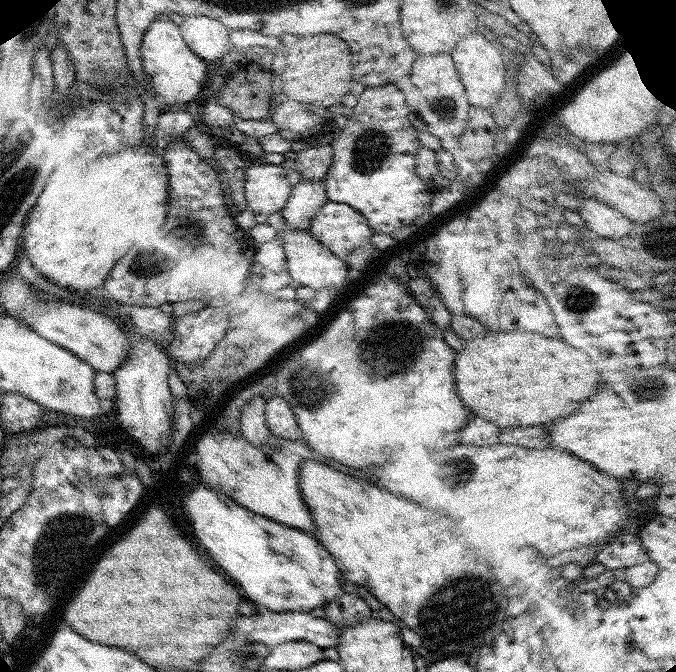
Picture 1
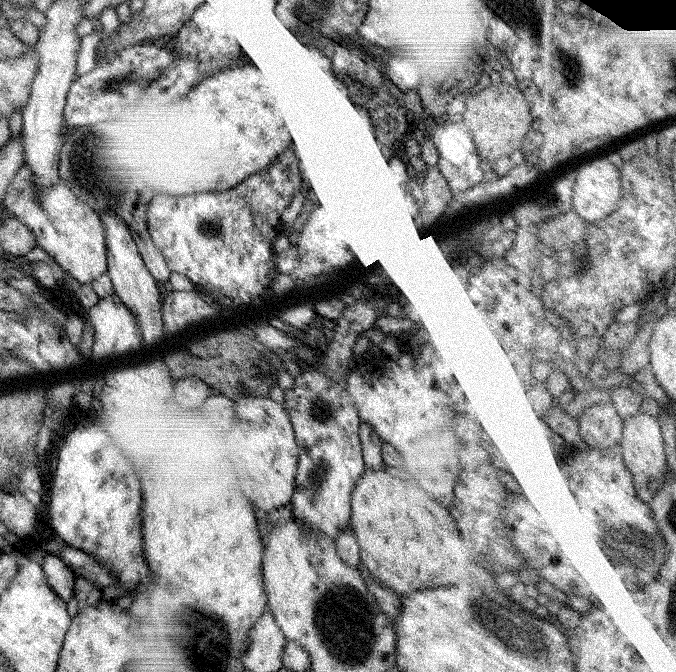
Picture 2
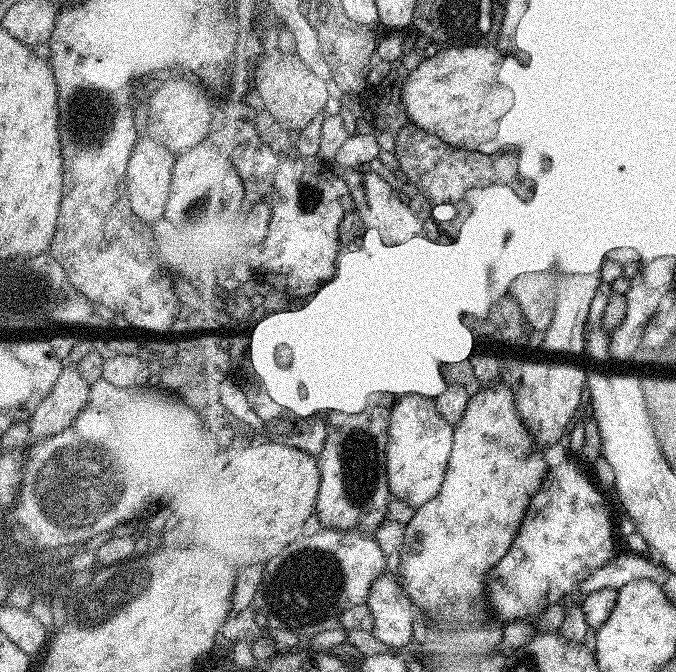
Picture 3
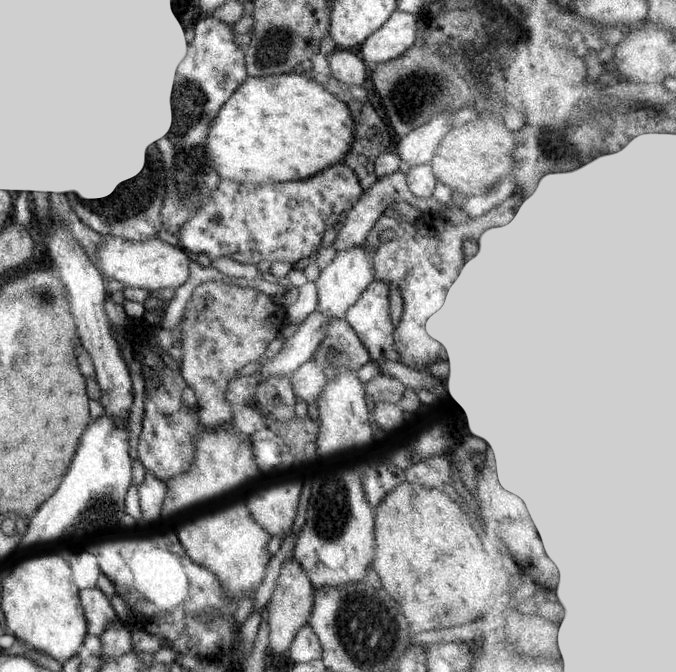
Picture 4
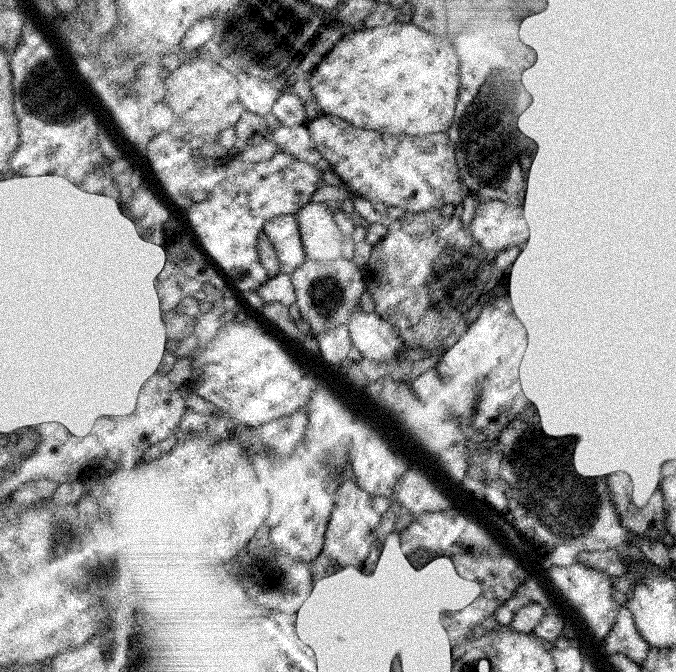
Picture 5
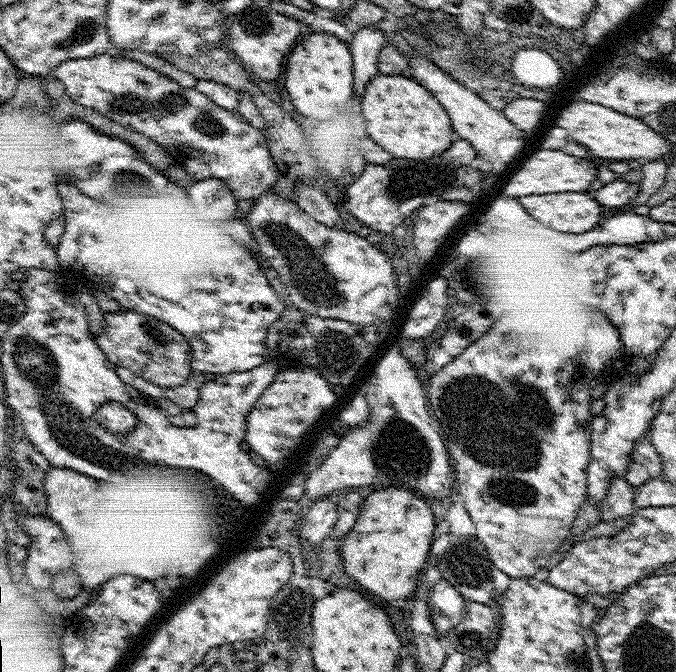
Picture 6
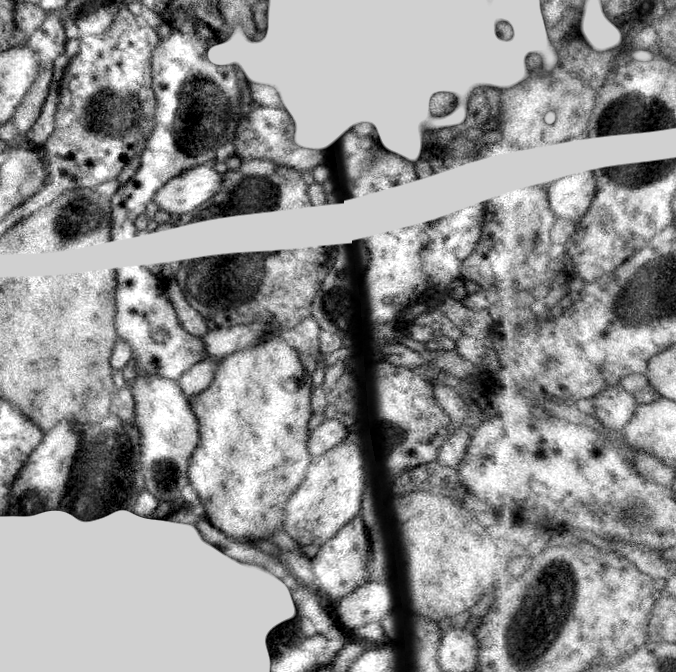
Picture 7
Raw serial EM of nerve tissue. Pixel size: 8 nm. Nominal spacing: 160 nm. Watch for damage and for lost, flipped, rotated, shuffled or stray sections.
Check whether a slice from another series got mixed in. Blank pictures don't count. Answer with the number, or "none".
6

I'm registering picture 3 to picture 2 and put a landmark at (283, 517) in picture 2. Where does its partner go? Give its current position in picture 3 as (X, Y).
(389, 499)

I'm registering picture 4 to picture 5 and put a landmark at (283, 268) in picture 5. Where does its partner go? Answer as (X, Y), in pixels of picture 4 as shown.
(370, 342)

